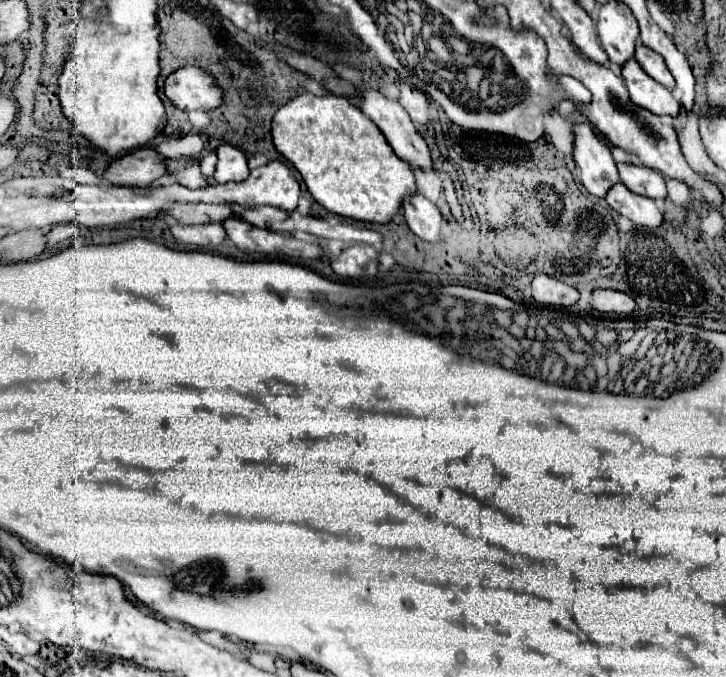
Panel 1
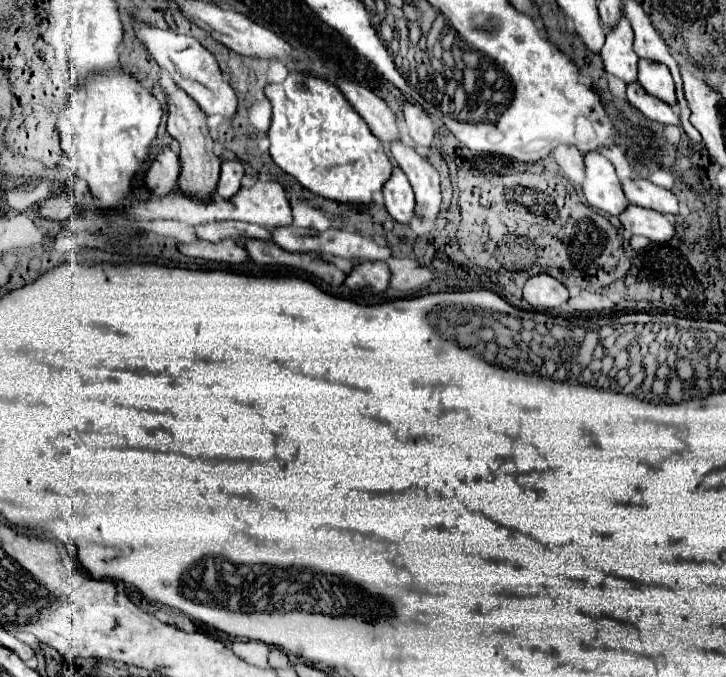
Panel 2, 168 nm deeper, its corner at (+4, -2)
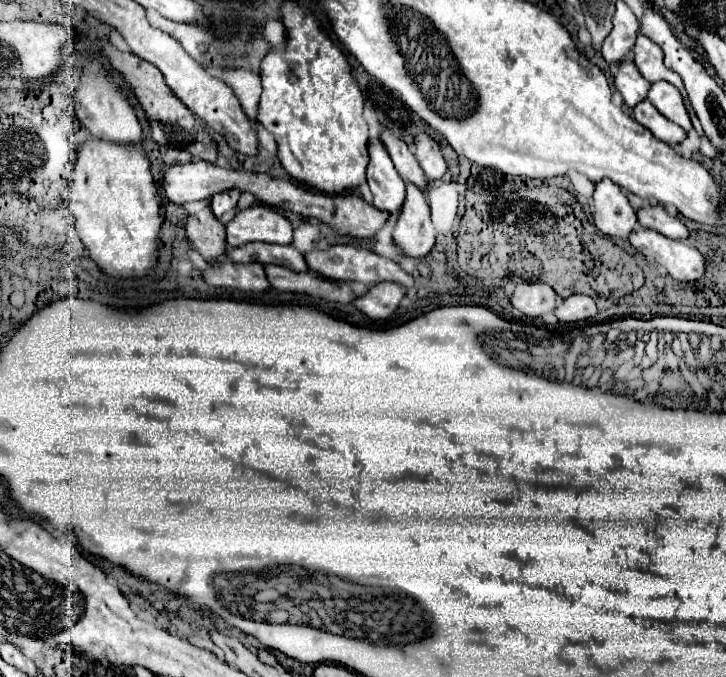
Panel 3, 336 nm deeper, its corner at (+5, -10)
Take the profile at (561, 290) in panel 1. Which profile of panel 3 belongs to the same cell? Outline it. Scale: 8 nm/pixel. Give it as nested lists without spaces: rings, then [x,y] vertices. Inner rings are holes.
[[[535,282],[535,284],[517,284],[515,292],[511,294],[511,306],[519,316],[539,318],[543,314],[553,312],[555,308],[555,292],[551,286]]]

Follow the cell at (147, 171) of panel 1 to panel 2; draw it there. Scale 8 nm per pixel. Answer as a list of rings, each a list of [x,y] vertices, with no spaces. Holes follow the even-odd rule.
[[[168,146],[162,148],[162,152],[152,160],[146,176],[144,186],[150,192],[150,196],[164,196],[168,194],[178,180],[180,174],[180,160],[178,154],[174,154]]]

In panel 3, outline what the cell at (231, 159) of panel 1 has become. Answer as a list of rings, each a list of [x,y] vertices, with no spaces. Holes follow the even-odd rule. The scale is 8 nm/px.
[[[237,190],[219,192],[219,194],[215,194],[215,196],[211,198],[211,212],[215,214],[217,220],[221,220],[223,214],[227,214],[229,210],[235,210],[237,200],[239,200],[239,192],[237,192]]]

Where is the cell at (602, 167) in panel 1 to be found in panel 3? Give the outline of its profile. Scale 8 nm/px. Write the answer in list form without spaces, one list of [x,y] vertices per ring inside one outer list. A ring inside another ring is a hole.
[[[601,180],[595,184],[593,220],[605,236],[619,240],[627,240],[637,226],[635,210],[621,188],[611,180]]]

